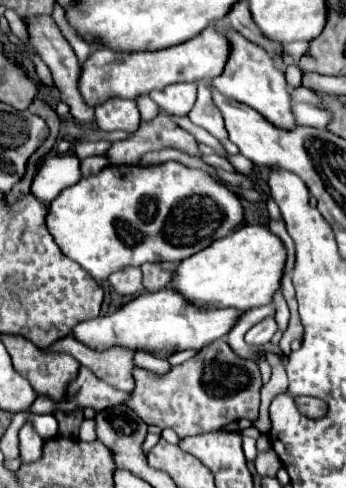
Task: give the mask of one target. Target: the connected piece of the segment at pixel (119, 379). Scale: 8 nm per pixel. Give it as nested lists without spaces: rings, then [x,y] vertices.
[[[65,336],[59,342],[55,342],[47,350],[65,350],[73,354],[81,366],[89,368],[97,378],[111,384],[117,390],[131,392],[135,386],[133,378],[133,352],[129,350],[109,350],[109,354],[93,354],[93,350],[85,350],[81,342],[77,342],[73,336]]]

